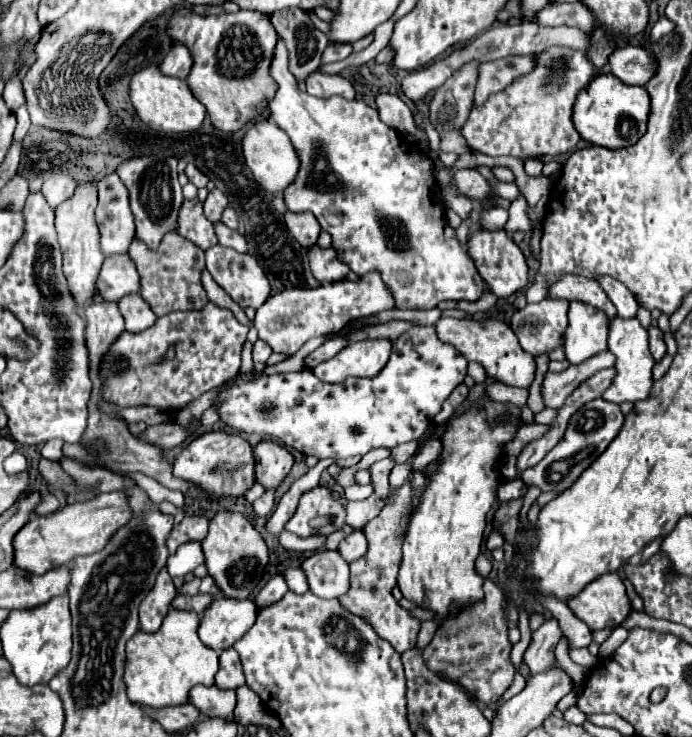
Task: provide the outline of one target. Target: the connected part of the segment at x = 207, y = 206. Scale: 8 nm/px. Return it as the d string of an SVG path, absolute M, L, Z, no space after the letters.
M212 190L204 202L204 214L208 216L208 220L212 224L220 224L222 222L222 212L228 206L228 198L220 192L220 190Z

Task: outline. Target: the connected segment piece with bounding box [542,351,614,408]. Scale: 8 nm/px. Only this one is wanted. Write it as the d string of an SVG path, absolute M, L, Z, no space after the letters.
M609 351L600 352L586 360L586 364L572 364L564 372L546 372L542 380L542 400L548 408L558 408L572 394L572 390L602 368L614 366L614 356Z

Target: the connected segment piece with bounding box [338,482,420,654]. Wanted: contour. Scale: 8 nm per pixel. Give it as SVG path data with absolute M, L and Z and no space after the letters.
M406 482L398 492L390 492L390 498L382 512L364 526L364 534L368 538L368 552L366 556L350 562L350 592L338 598L342 608L368 620L378 632L378 636L390 642L392 648L400 654L416 646L416 636L420 630L420 622L410 618L408 612L398 606L390 592L396 586L396 574L402 558L402 530L406 514L410 510L410 498L412 486L410 482Z

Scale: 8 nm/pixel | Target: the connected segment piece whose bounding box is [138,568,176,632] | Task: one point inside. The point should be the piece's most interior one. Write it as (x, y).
(153, 609)

